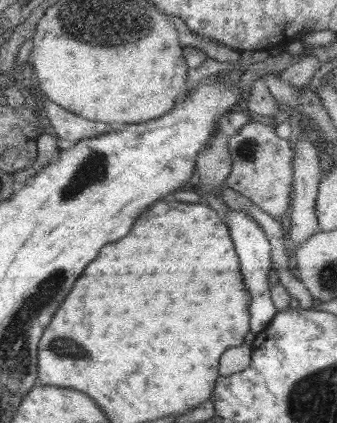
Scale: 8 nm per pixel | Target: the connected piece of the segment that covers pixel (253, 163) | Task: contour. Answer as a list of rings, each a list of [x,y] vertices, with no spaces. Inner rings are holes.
[[[250,120],[237,135],[228,138],[232,159],[230,174],[224,183],[258,205],[265,213],[285,223],[291,203],[291,185],[294,180],[294,149],[287,139],[275,134],[275,127]]]

